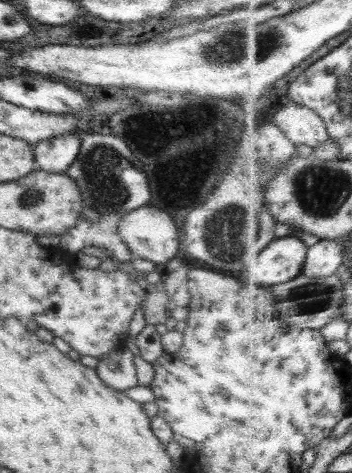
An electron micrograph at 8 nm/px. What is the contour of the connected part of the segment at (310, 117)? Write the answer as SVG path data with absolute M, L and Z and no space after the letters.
M297 102L282 108L282 112L278 112L276 116L275 123L297 145L306 144L314 148L330 139L329 128L322 115Z

